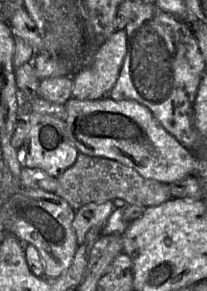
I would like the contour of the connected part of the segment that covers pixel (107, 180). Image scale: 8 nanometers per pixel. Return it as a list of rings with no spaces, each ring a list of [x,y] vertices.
[[[80,152],[76,162],[62,172],[55,194],[65,199],[77,210],[87,204],[123,199],[130,205],[158,206],[173,197],[168,184],[142,177],[134,169],[106,157],[91,156]]]

